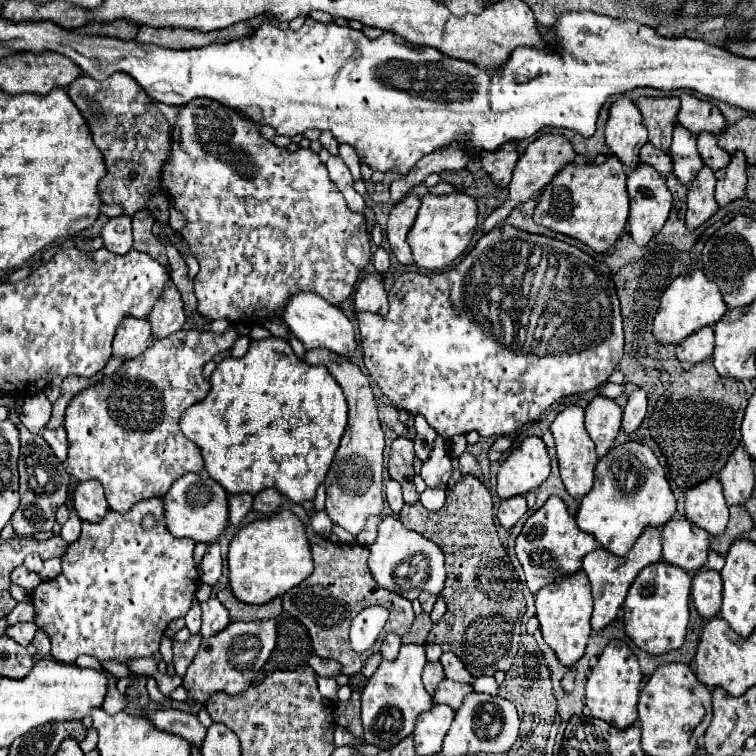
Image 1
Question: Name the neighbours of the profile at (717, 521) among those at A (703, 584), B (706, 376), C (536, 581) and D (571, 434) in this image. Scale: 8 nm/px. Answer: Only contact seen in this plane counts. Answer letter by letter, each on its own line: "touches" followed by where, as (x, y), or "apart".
A: apart
B: touches (702, 482)
C: apart
D: apart

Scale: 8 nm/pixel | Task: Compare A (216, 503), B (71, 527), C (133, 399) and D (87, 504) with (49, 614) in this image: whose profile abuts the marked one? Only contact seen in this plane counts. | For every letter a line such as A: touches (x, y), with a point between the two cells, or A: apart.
A: touches (167, 527)
B: touches (79, 534)
C: touches (133, 505)
D: touches (98, 521)

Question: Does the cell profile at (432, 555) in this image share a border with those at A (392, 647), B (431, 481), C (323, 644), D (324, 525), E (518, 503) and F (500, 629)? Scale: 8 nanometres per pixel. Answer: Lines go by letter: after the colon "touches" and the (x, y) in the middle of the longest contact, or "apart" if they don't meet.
A: apart
B: apart
C: touches (378, 583)
D: apart
E: apart
F: touches (433, 543)

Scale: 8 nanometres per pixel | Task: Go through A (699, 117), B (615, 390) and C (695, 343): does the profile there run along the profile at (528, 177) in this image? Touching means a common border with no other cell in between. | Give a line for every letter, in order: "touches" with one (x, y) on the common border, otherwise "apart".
A: apart
B: apart
C: apart

